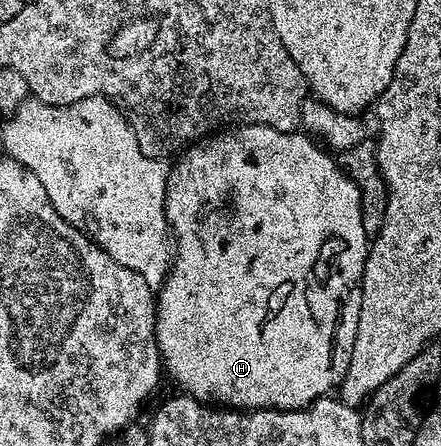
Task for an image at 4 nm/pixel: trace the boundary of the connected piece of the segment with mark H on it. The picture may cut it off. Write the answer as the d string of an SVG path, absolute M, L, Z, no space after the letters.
M237 125L224 133L214 133L180 152L179 158L169 167L169 180L167 181L167 193L165 194L165 212L167 213L171 238L175 244L175 258L172 267L169 269L169 275L165 278L165 283L159 288L159 292L155 297L157 305L155 351L156 354L161 356L164 374L168 378L170 375L177 382L176 390L197 399L200 403L224 405L229 409L243 411L299 411L317 399L326 398L332 392L329 390L332 387L334 390L345 375L345 370L351 357L351 349L355 345L355 333L359 329L359 309L361 308L361 278L365 268L365 258L369 256L371 242L370 236L366 235L363 229L363 213L361 212L359 189L355 185L355 181L351 181L349 176L341 170L338 160L313 136L304 134L300 130L280 131L263 125L251 125L250 127Z

